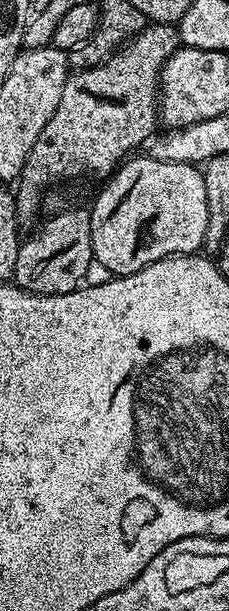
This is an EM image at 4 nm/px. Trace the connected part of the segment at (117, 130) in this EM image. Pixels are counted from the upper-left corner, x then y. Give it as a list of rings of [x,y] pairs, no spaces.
[[[150,23],[135,39],[115,51],[100,65],[67,74],[60,105],[56,105],[56,113],[48,117],[48,125],[40,129],[40,137],[36,145],[32,145],[32,153],[28,153],[28,161],[16,183],[19,220],[26,221],[37,213],[46,187],[52,186],[53,183],[62,183],[65,179],[78,179],[81,175],[98,179],[97,181],[105,180],[117,170],[127,156],[137,152],[134,150],[138,146],[139,150],[155,134],[160,123],[158,88],[162,78],[162,67],[168,61],[170,54],[178,50],[179,46],[180,40],[175,24]]]

